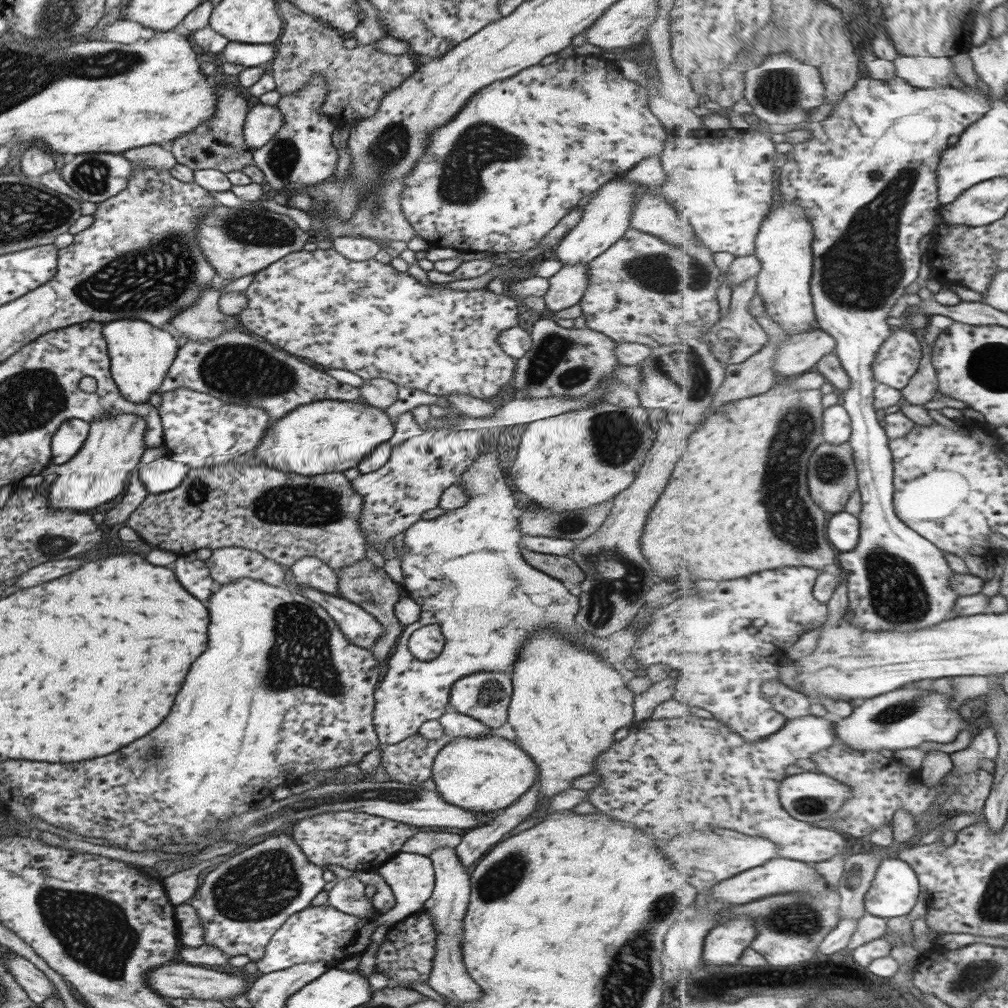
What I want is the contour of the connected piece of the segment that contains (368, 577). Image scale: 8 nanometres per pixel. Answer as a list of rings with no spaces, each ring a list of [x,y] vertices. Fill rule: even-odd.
[[[359,559],[350,565],[341,567],[337,572],[337,588],[338,594],[349,602],[360,606],[365,612],[368,612],[375,620],[378,620],[383,627],[380,637],[370,646],[369,650],[372,655],[378,660],[378,663],[385,659],[386,654],[395,644],[396,638],[404,629],[394,615],[394,604],[400,599],[397,592],[397,585],[383,571],[382,568],[376,568],[371,561]]]

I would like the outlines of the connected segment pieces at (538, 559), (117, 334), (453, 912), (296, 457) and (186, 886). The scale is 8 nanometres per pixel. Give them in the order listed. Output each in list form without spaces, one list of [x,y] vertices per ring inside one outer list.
[[[523,547],[520,548],[520,555],[535,570],[561,582],[567,580],[574,584],[579,584],[584,580],[583,572],[570,559],[569,555],[548,555],[540,552],[531,552],[528,548]]]
[[[113,320],[102,324],[101,335],[106,342],[110,360],[110,375],[127,402],[142,403],[152,393],[159,392],[159,386],[177,352],[177,342],[169,335],[143,320]]]
[[[437,847],[427,857],[430,859],[434,871],[434,887],[429,898],[423,903],[422,910],[431,916],[434,929],[438,932],[427,984],[443,998],[449,998],[451,1002],[457,1002],[457,1004],[464,1004],[464,1002],[477,1000],[482,994],[479,985],[473,982],[467,974],[462,963],[460,949],[462,918],[468,905],[470,877],[465,868],[461,866],[460,860],[455,856],[454,848]]]
[[[319,400],[319,402],[307,404],[307,406],[303,404],[303,406],[295,408],[295,410],[291,410],[289,414],[279,417],[277,420],[275,420],[275,422],[273,422],[273,424],[271,424],[270,427],[267,427],[264,430],[264,433],[260,437],[260,441],[254,448],[254,458],[261,460],[261,462],[265,463],[267,466],[272,466],[272,468],[276,468],[281,472],[291,472],[301,476],[313,476],[319,474],[327,474],[330,472],[342,473],[344,470],[355,467],[357,464],[359,464],[359,461],[363,458],[366,458],[366,456],[378,444],[385,442],[393,434],[394,428],[392,427],[392,423],[392,419],[385,414],[385,410],[369,406],[363,402],[361,402],[361,404],[355,404],[355,402],[339,402],[339,400]]]
[[[229,853],[204,860],[187,870],[181,870],[163,878],[165,894],[172,905],[188,902],[197,888],[199,872],[209,866],[217,866],[229,858]]]

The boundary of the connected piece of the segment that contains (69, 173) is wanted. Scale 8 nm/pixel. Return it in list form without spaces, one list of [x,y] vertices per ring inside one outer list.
[[[86,152],[76,154],[73,160],[64,164],[59,175],[78,194],[81,202],[102,203],[127,186],[129,177],[133,175],[132,169],[133,165],[121,153]]]

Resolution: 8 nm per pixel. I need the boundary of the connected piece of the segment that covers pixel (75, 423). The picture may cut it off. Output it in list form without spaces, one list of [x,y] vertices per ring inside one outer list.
[[[81,419],[63,421],[50,440],[50,462],[56,465],[67,462],[81,448],[88,433],[88,423]]]

